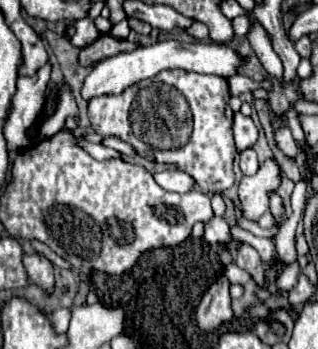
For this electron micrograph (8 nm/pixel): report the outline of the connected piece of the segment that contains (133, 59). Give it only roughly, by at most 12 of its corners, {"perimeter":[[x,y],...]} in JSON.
{"perimeter":[[164,41],[100,61],[80,93],[120,95],[164,69],[230,77],[218,43]]}

